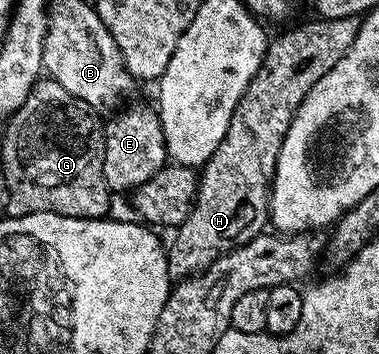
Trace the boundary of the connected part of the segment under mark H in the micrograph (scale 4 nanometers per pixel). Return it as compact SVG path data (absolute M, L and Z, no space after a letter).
M360 16L315 19L309 24L300 24L297 28L282 33L277 40L273 39L269 43L262 66L253 74L250 86L246 86L246 90L240 95L238 106L230 118L230 126L226 126L226 138L218 142L218 150L214 150L214 154L210 154L208 161L199 169L196 200L192 203L190 214L186 222L175 229L173 236L176 237L173 238L172 245L167 245L169 281L179 282L203 273L220 256L242 247L265 231L270 220L270 181L276 172L278 154L286 138L286 130L290 130L290 122L298 106L302 106L306 94L310 94L314 82L318 82L322 74L330 74L330 70L334 70L338 58L342 58L342 54L346 54L346 50L354 46L354 38L360 29Z

